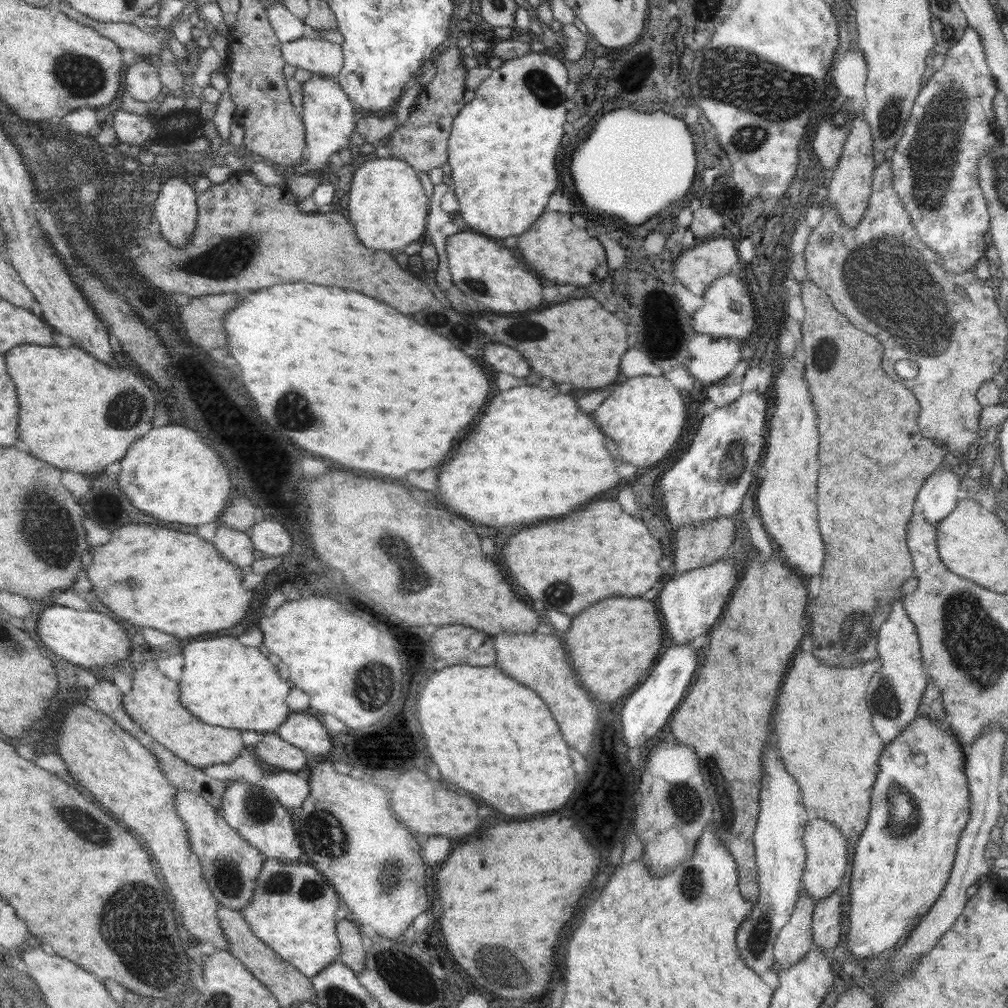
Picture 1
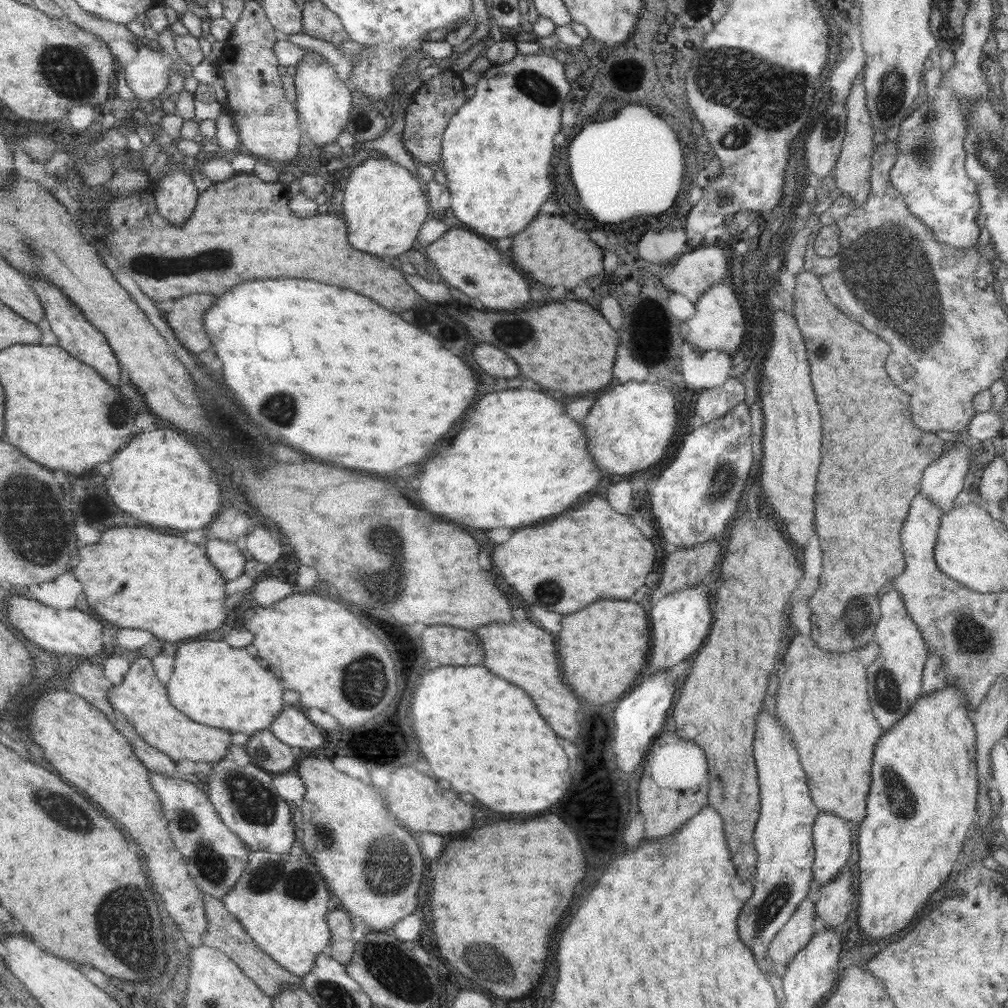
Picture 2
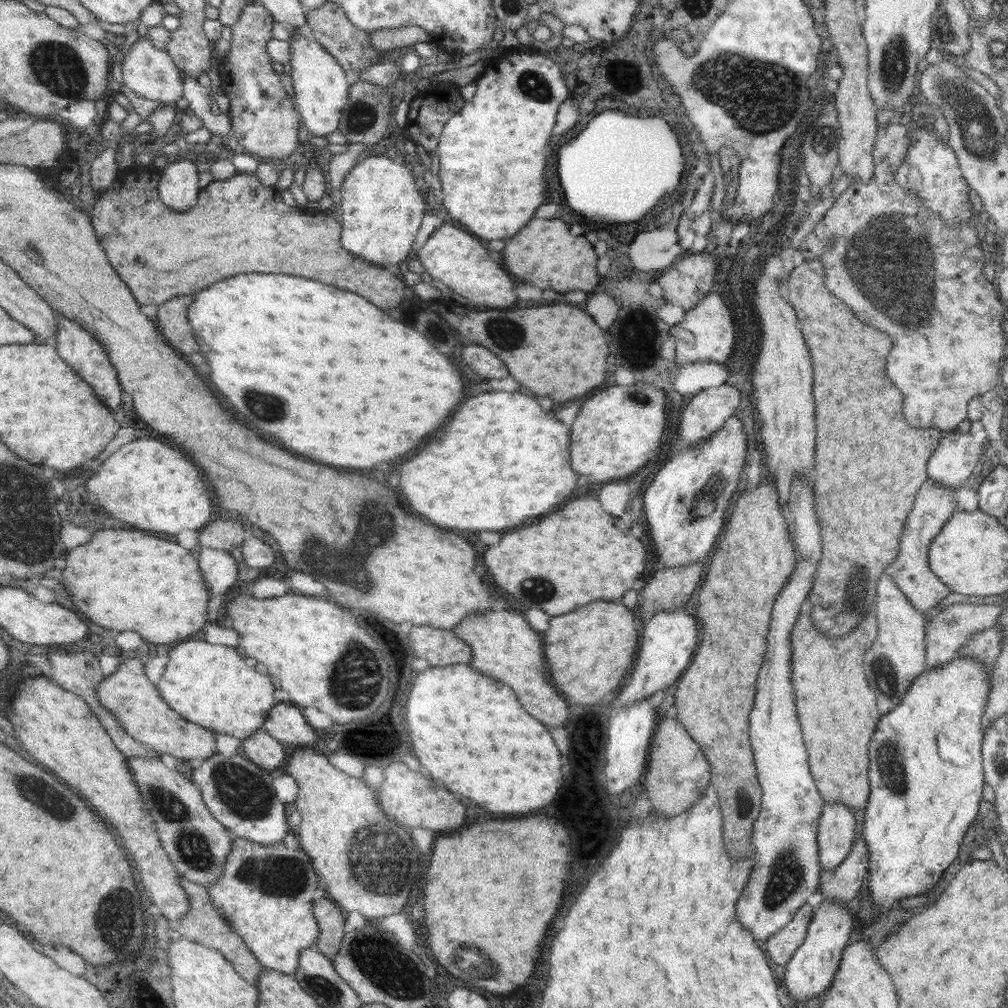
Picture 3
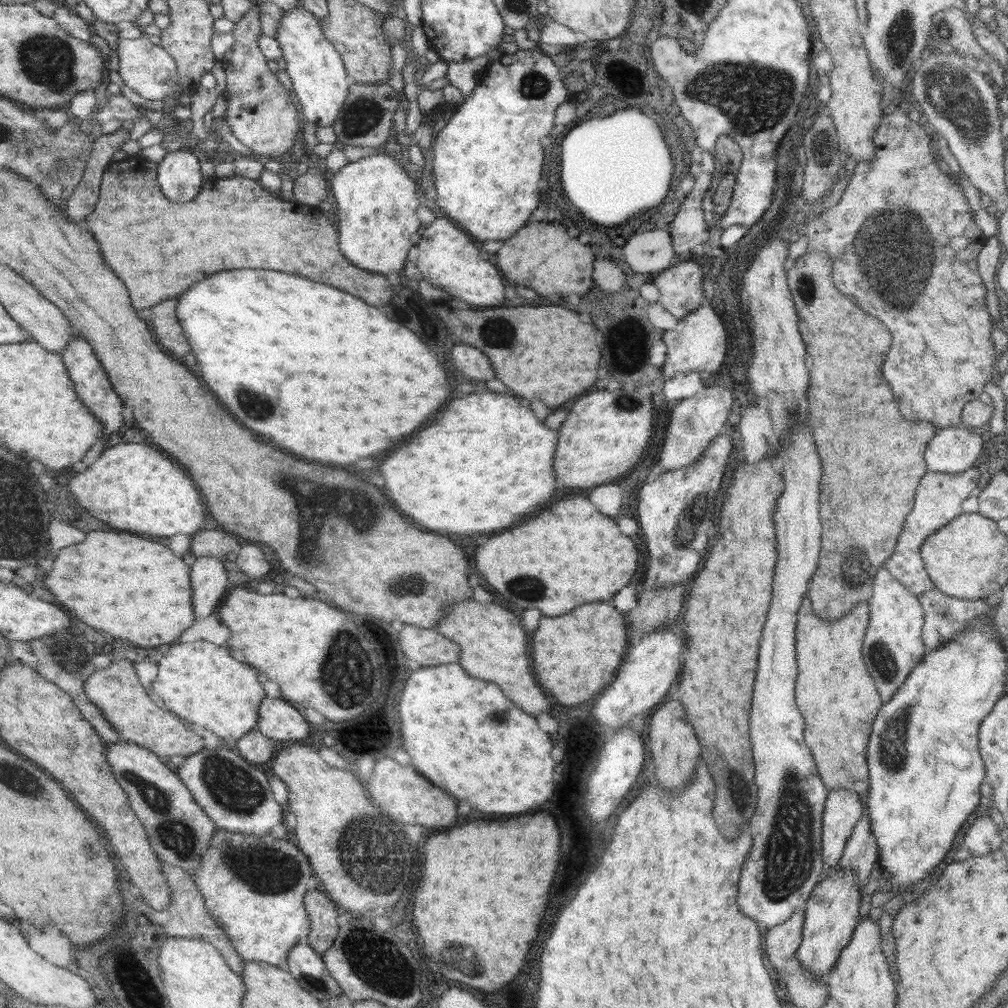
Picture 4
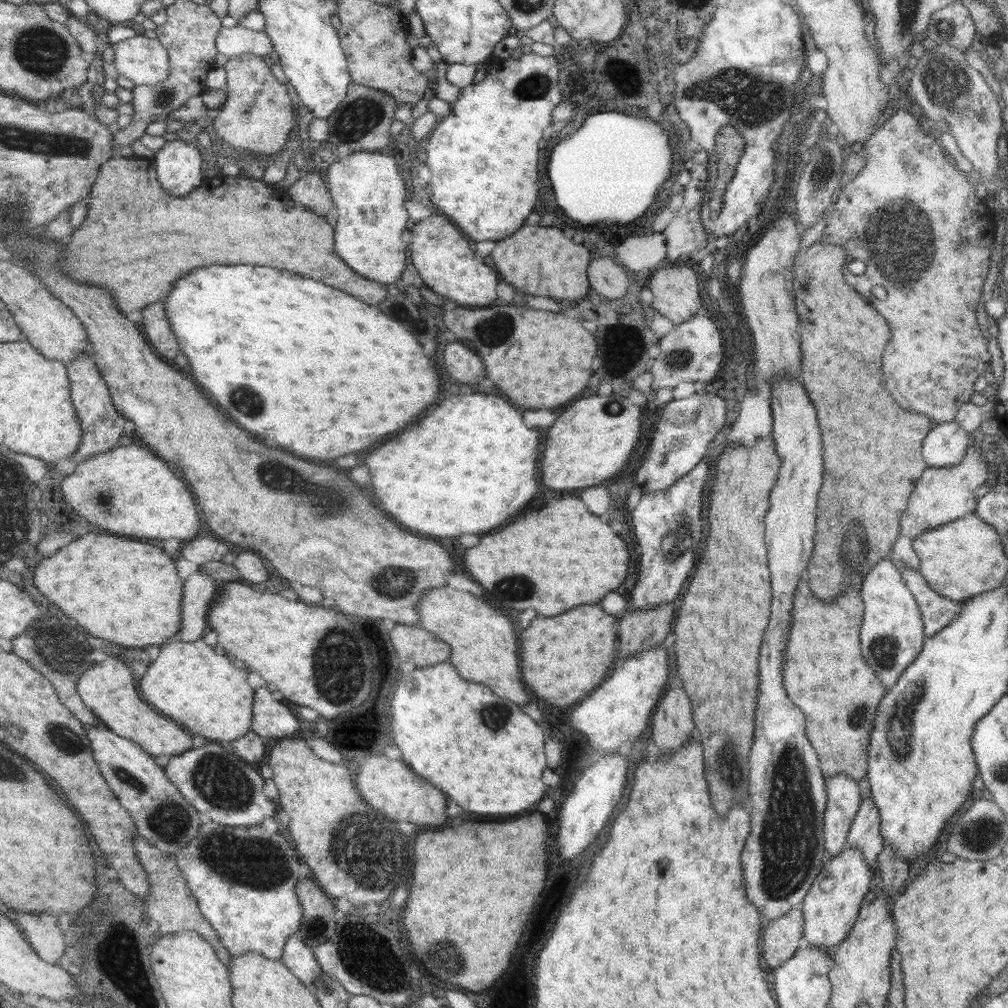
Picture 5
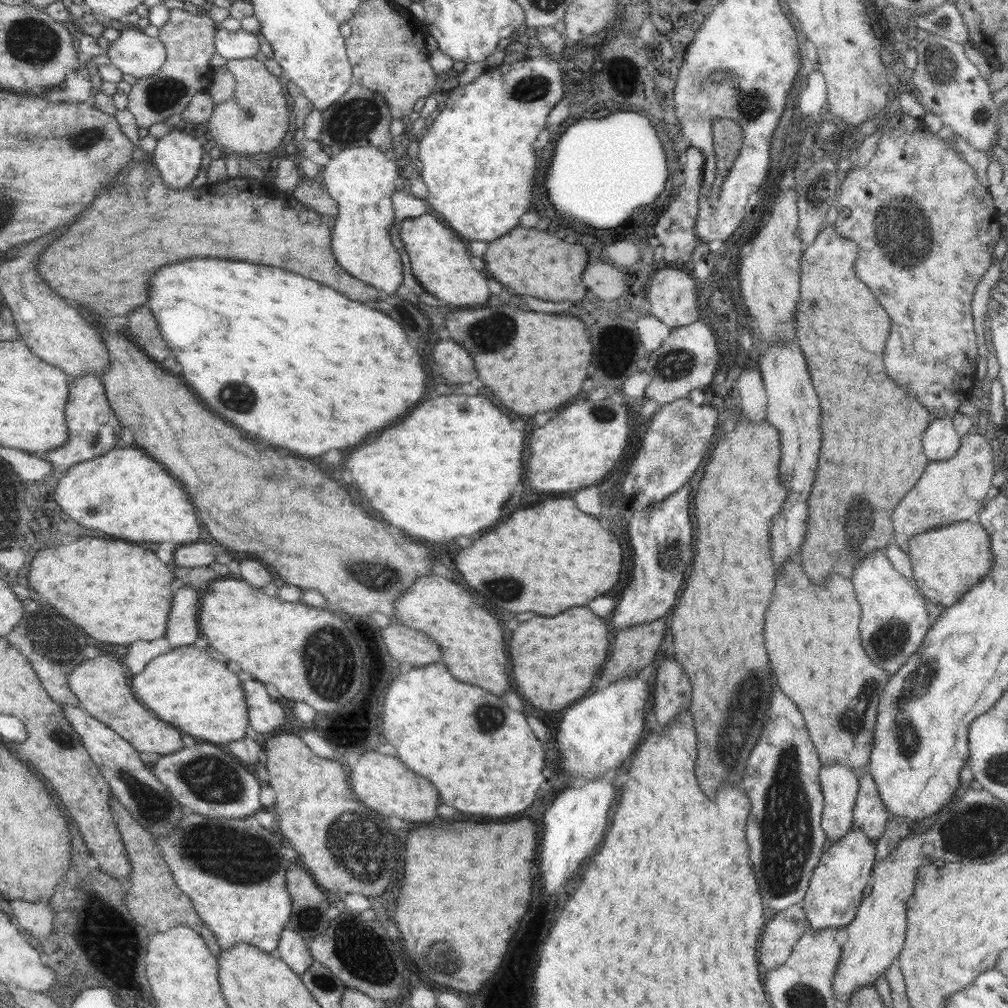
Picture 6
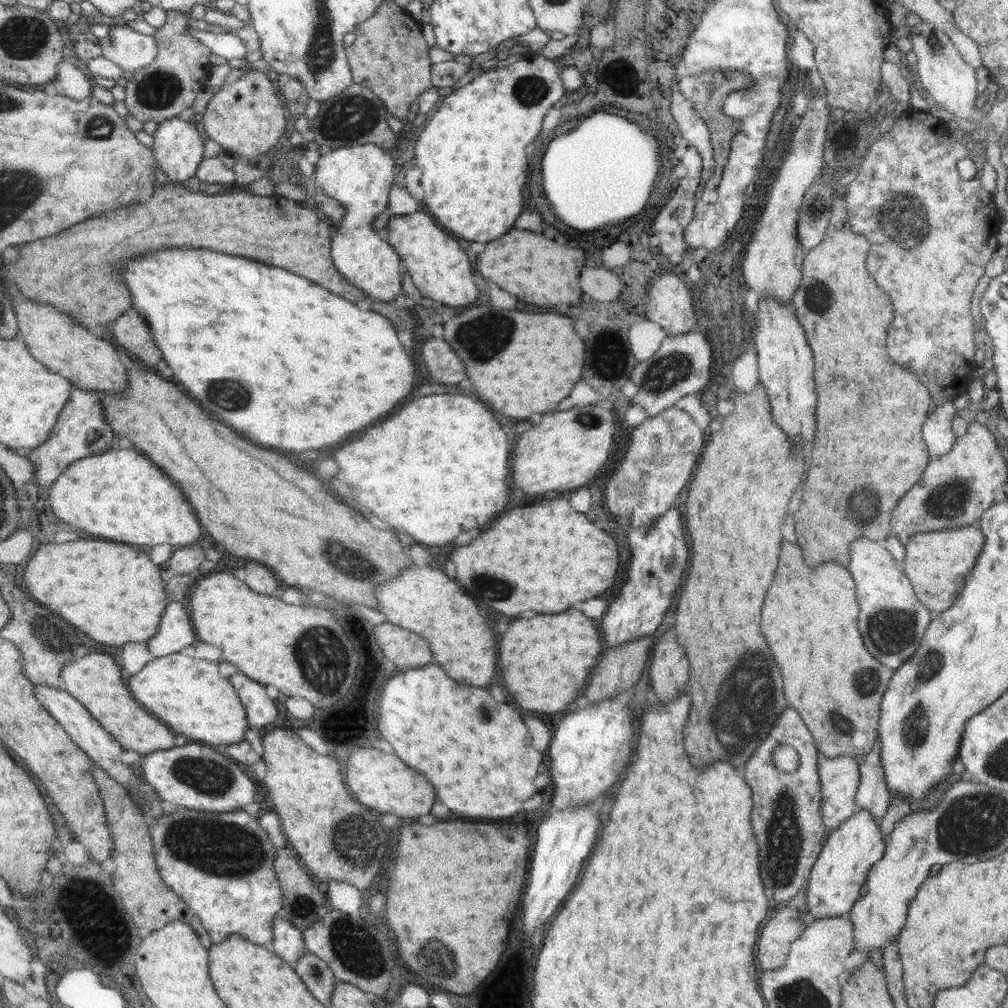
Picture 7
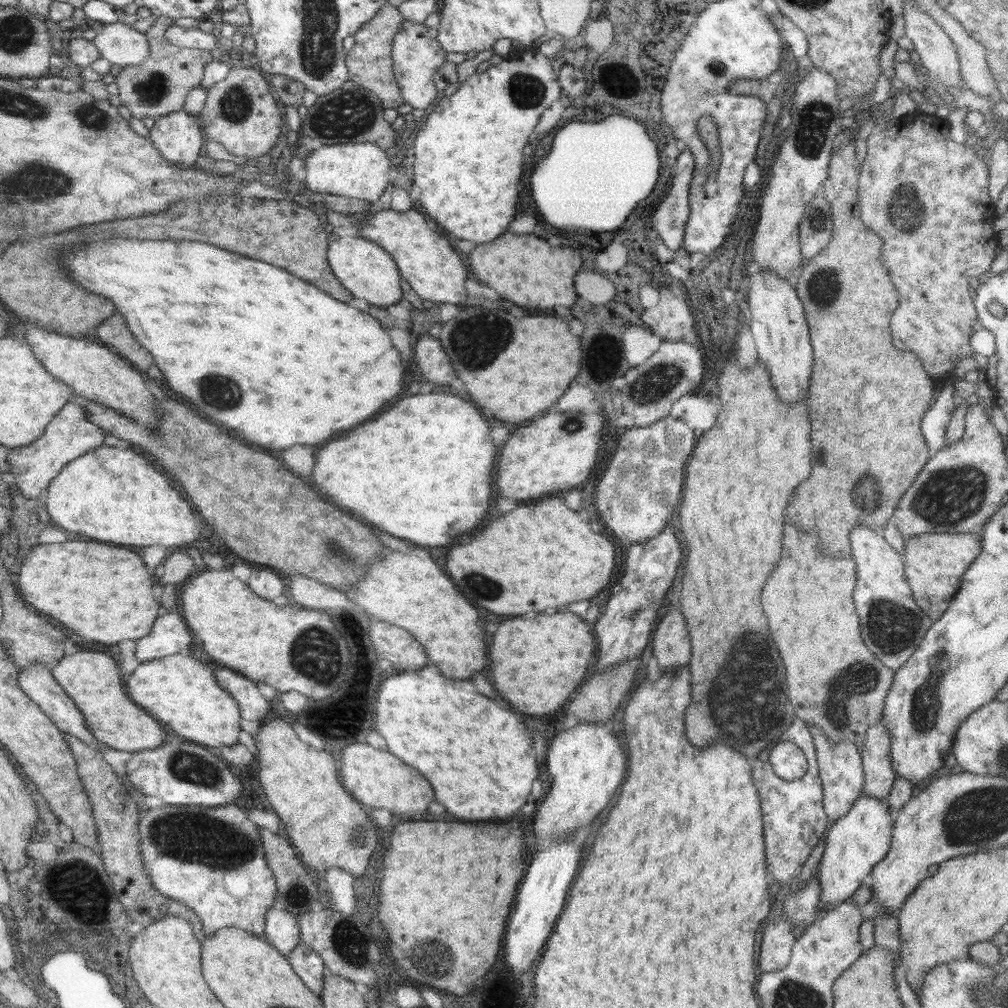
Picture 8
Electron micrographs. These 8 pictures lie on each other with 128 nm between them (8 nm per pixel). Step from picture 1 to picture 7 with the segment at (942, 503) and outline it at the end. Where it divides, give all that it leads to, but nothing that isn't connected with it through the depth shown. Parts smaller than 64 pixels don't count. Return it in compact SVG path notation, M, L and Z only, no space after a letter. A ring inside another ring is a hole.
M944 400L942 404L931 408L922 426L922 436L931 457L948 454L957 436L952 431L952 420L957 415L952 400Z

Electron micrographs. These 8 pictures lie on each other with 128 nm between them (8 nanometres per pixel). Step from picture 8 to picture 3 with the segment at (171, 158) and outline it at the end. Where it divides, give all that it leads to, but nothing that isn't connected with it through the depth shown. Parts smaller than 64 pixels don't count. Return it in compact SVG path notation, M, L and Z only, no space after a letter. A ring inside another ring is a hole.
M183 154L172 158L160 175L157 180L157 190L166 208L180 214L196 204L200 190L196 163L188 160Z

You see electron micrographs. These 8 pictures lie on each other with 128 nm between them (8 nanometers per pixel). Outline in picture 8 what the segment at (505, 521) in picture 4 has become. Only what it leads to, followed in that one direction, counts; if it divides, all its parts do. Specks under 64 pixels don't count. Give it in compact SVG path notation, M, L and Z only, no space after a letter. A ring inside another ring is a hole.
M416 394L400 400L378 418L352 428L318 452L310 480L330 502L352 510L376 528L420 546L446 546L452 538L470 532L484 518L492 500L492 466L498 446L492 442L490 424L468 400L452 394Z

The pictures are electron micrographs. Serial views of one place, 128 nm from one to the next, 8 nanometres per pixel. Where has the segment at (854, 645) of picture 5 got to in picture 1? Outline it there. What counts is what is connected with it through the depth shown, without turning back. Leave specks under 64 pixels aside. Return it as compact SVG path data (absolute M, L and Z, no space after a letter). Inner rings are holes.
M797 650L796 654L792 656L790 660L790 668L786 670L784 676L782 676L783 682L788 684L782 684L780 688L780 694L776 698L776 712L774 712L774 718L772 718L772 726L774 726L774 738L776 738L776 754L784 760L786 764L786 770L790 772L790 776L796 780L798 788L800 788L800 794L802 794L802 804L806 806L806 811L812 813L813 816L823 819L838 828L838 832L844 836L844 838L856 838L860 836L862 830L866 828L866 822L869 818L870 811L870 796L872 794L872 784L876 780L876 772L878 772L878 760L880 760L880 754L882 754L882 740L876 736L872 724L870 724L870 712L868 712L868 702L866 702L866 688L868 688L868 682L870 678L876 675L876 672L880 670L880 658L877 655L874 660L870 660L866 663L855 663L853 666L846 666L846 668L838 668L838 666L826 666L822 664L818 658L816 658L814 652L808 652Z

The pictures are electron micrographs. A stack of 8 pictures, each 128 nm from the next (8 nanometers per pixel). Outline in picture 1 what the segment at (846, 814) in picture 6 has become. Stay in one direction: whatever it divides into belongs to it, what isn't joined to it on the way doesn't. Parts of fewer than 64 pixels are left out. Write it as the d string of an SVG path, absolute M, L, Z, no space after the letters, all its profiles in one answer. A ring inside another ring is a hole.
M811 815L804 825L802 842L804 842L804 850L806 850L806 865L802 871L803 886L806 888L808 896L814 901L822 900L838 890L846 873L846 866L849 862L846 838L832 824Z

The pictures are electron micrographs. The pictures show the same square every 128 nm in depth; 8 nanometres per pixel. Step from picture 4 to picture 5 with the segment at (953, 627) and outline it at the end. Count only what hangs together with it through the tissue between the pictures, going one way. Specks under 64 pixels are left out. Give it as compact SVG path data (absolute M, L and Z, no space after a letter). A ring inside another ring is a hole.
M902 566L898 570L921 610L925 636L934 636L962 612L961 601L950 600L934 592L919 572Z

